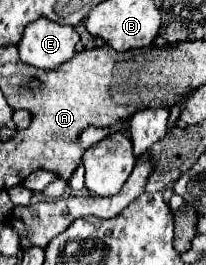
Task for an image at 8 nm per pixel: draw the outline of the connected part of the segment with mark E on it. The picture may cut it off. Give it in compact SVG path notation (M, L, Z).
M37 20L27 26L17 48L25 64L41 70L55 70L77 54L77 42L79 34L75 28L51 24L51 20Z

